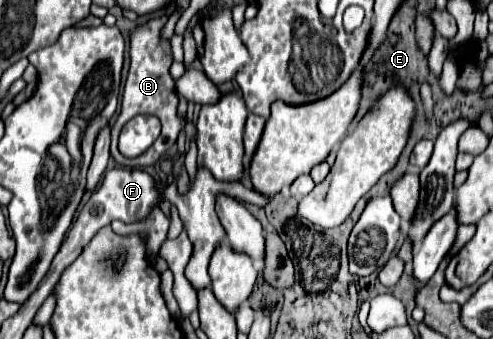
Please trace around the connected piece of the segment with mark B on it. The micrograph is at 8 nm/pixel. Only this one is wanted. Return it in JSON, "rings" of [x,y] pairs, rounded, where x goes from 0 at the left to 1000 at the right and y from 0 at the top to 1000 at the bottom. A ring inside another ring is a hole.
{"rings":[[[337,53],[304,59],[300,71],[276,83],[268,94],[268,112],[264,112],[264,206],[260,206],[260,230],[256,230],[256,254],[252,254],[252,277],[247,277],[247,324],[235,348],[235,366],[227,372],[227,437],[223,437],[223,454],[231,460],[231,472],[243,490],[296,496],[296,490],[320,484],[341,454],[341,442],[357,425],[361,389],[373,366],[357,336],[361,277],[357,277],[357,260],[353,260],[353,236],[345,230],[345,212],[341,212],[341,201],[349,189],[345,130],[341,130],[341,118],[325,118],[325,83],[333,77],[333,65],[337,65]],[[280,336],[316,342],[329,360],[329,395],[292,454],[284,454],[280,466],[256,466],[239,442],[239,395],[243,395],[247,372]]]}

